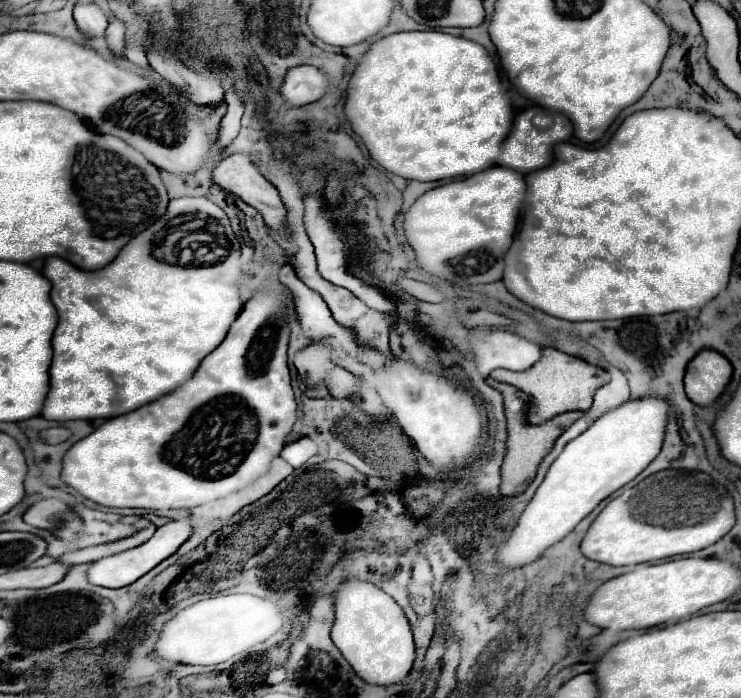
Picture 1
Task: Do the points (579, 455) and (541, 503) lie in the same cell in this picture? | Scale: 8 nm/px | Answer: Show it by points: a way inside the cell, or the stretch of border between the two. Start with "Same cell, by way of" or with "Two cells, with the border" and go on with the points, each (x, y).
Same cell, by way of (558, 477)

